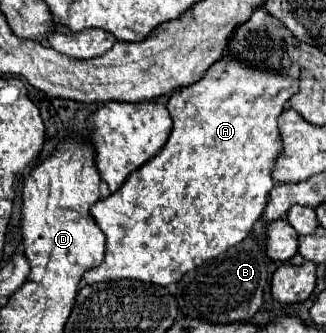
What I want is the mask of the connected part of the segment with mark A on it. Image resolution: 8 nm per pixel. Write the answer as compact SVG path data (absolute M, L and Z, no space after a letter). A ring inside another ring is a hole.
M223 57L213 63L197 83L177 89L171 95L167 109L173 119L173 131L165 147L143 167L133 171L121 189L91 207L91 217L105 233L107 245L103 263L85 271L83 283L131 279L167 287L201 263L223 255L251 233L273 189L271 169L277 153L281 153L277 117L289 97L297 93L299 67L285 59L285 69L285 73L257 71L245 67L241 61Z

